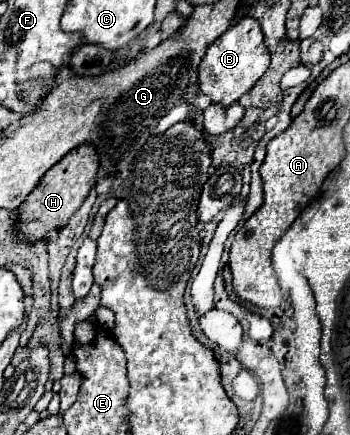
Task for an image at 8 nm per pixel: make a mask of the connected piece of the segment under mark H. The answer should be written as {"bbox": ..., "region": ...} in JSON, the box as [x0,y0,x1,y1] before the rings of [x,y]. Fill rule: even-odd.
{"bbox":[18,144,98,242],"region":[[[80,144],[78,148],[68,152],[56,166],[50,168],[50,172],[36,186],[36,190],[32,190],[30,196],[24,200],[24,204],[18,208],[20,238],[26,242],[36,242],[42,238],[46,240],[52,230],[64,226],[86,200],[90,188],[96,182],[96,172],[98,172],[98,154],[92,144]]]}

